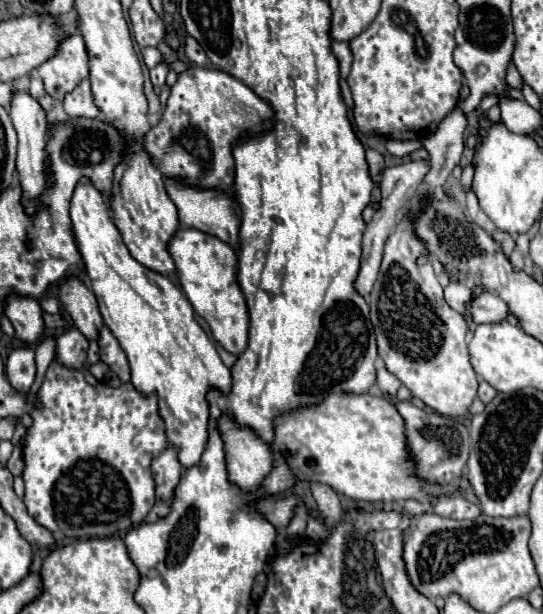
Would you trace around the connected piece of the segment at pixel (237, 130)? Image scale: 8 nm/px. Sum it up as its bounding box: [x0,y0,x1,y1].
[143,66,273,192]

